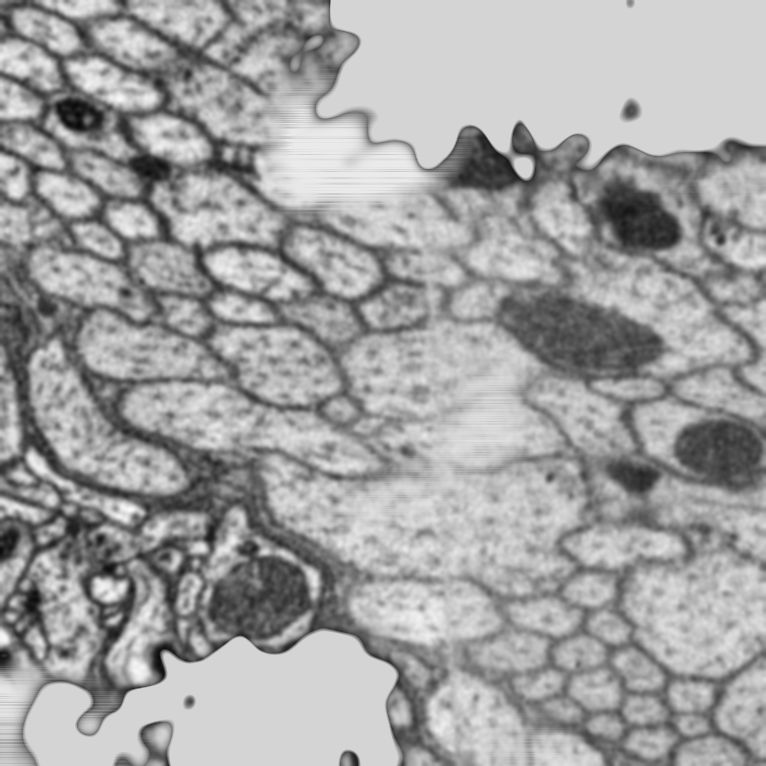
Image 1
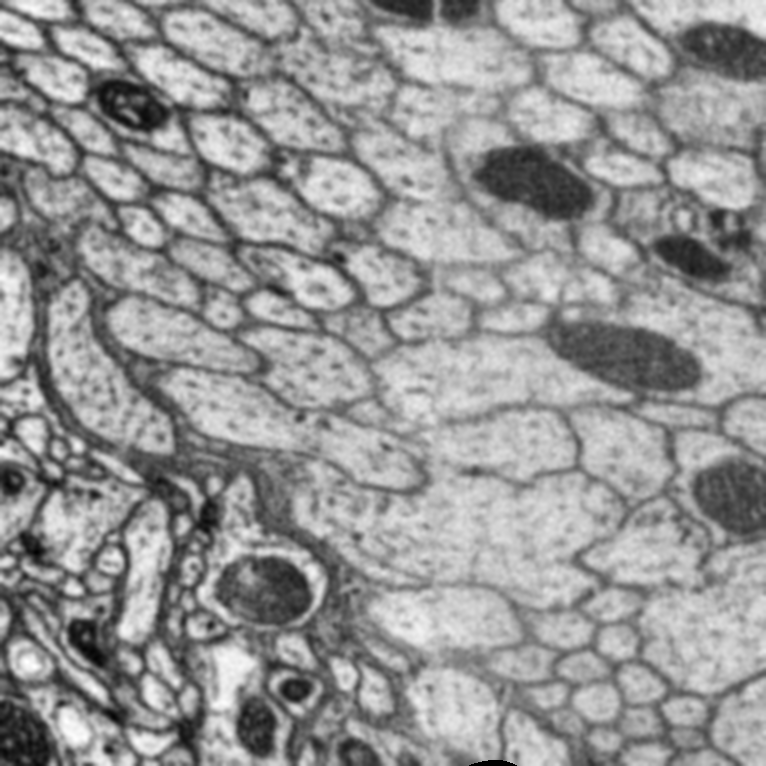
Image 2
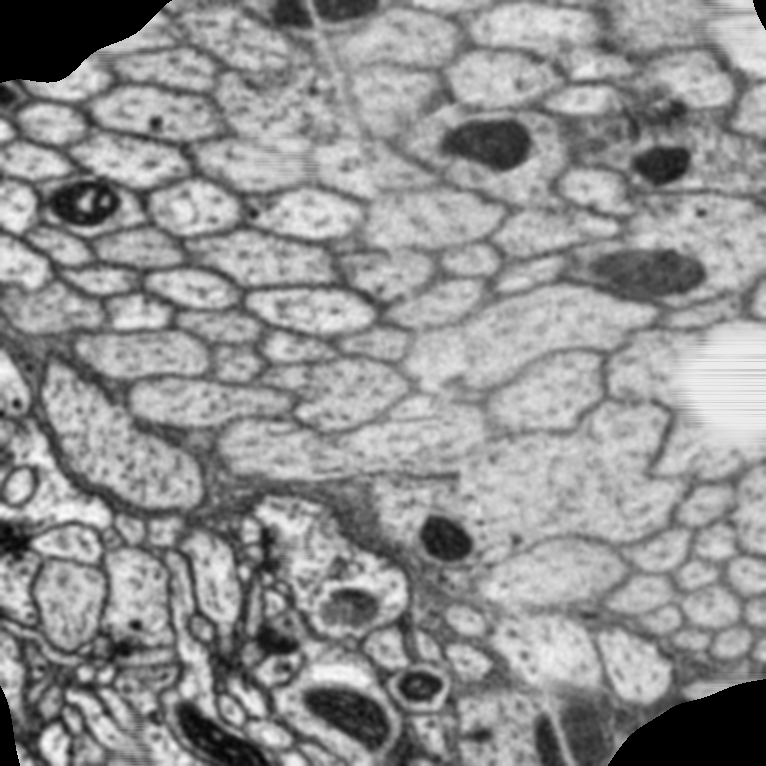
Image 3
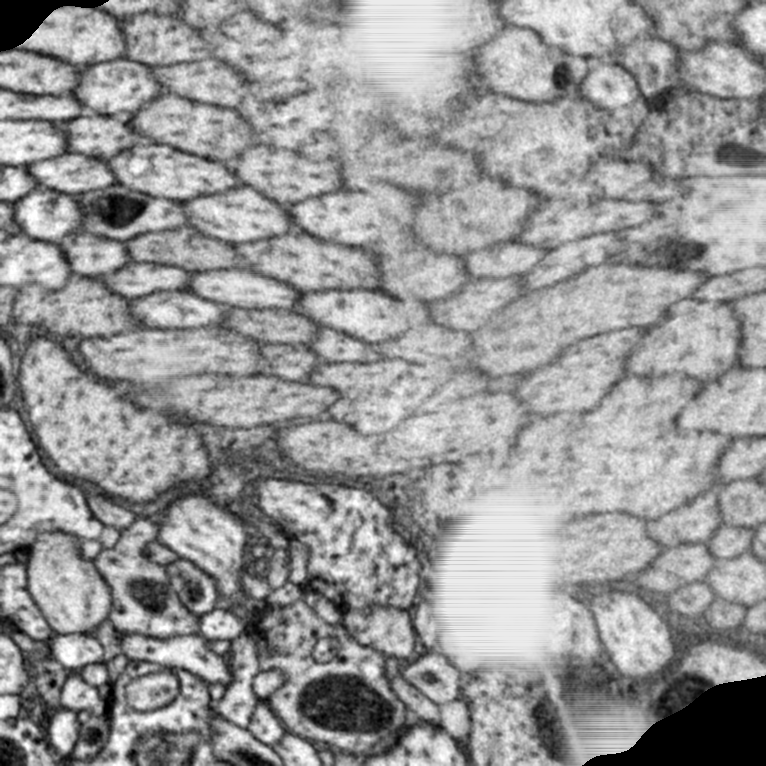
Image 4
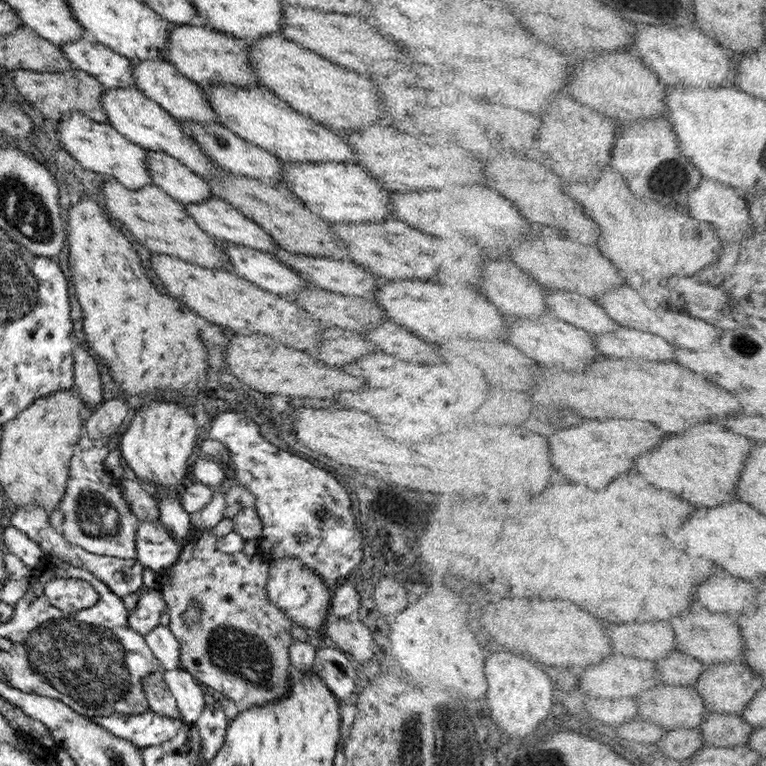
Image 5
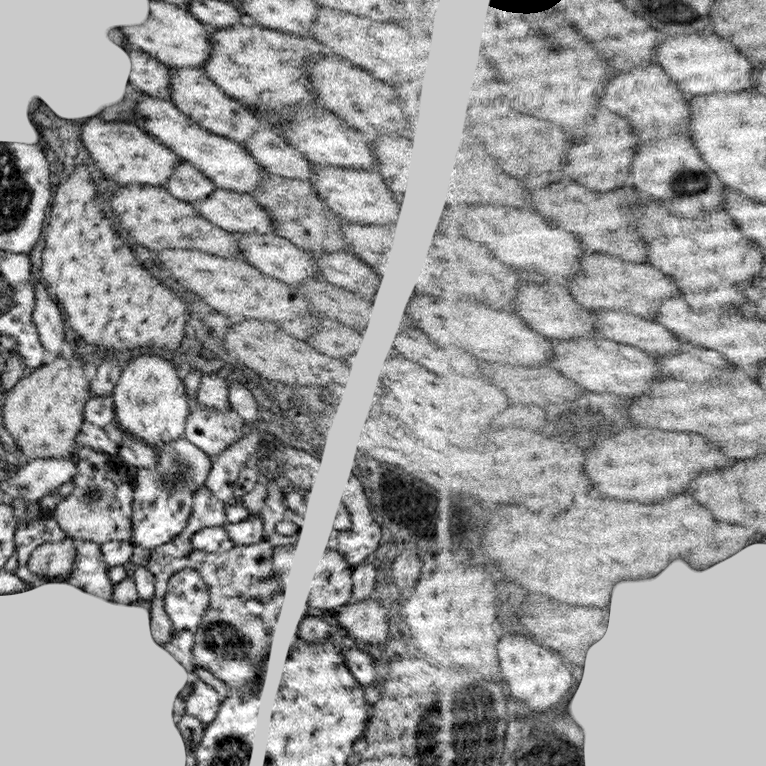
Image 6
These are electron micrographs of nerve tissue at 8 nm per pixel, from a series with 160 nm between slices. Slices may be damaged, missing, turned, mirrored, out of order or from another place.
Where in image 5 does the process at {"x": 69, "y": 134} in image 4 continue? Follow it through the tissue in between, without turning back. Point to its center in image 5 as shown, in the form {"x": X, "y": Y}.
{"x": 203, "y": 55}

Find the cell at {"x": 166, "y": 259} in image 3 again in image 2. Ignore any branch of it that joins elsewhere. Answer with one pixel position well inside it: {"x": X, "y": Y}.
{"x": 186, "y": 175}

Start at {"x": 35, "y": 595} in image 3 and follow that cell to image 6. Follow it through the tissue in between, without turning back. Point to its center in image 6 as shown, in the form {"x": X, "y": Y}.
{"x": 42, "y": 414}

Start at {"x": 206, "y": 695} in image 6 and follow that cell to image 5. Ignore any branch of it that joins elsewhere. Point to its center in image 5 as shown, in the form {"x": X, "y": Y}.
{"x": 212, "y": 723}

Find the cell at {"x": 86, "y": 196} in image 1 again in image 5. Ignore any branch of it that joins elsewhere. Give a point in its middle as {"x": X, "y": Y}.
{"x": 220, "y": 220}

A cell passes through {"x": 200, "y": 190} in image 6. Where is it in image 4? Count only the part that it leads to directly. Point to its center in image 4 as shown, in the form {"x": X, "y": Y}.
{"x": 91, "y": 255}

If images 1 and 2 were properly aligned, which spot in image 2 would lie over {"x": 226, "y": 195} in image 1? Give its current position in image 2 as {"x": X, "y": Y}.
{"x": 245, "y": 188}

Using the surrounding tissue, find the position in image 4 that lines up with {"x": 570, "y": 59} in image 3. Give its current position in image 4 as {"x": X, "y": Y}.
{"x": 564, "y": 45}

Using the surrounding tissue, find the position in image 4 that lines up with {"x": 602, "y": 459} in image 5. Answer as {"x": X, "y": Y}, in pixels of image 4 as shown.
{"x": 617, "y": 373}

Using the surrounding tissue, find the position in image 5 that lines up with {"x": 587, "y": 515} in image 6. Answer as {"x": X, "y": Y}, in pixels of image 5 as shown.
{"x": 576, "y": 507}

